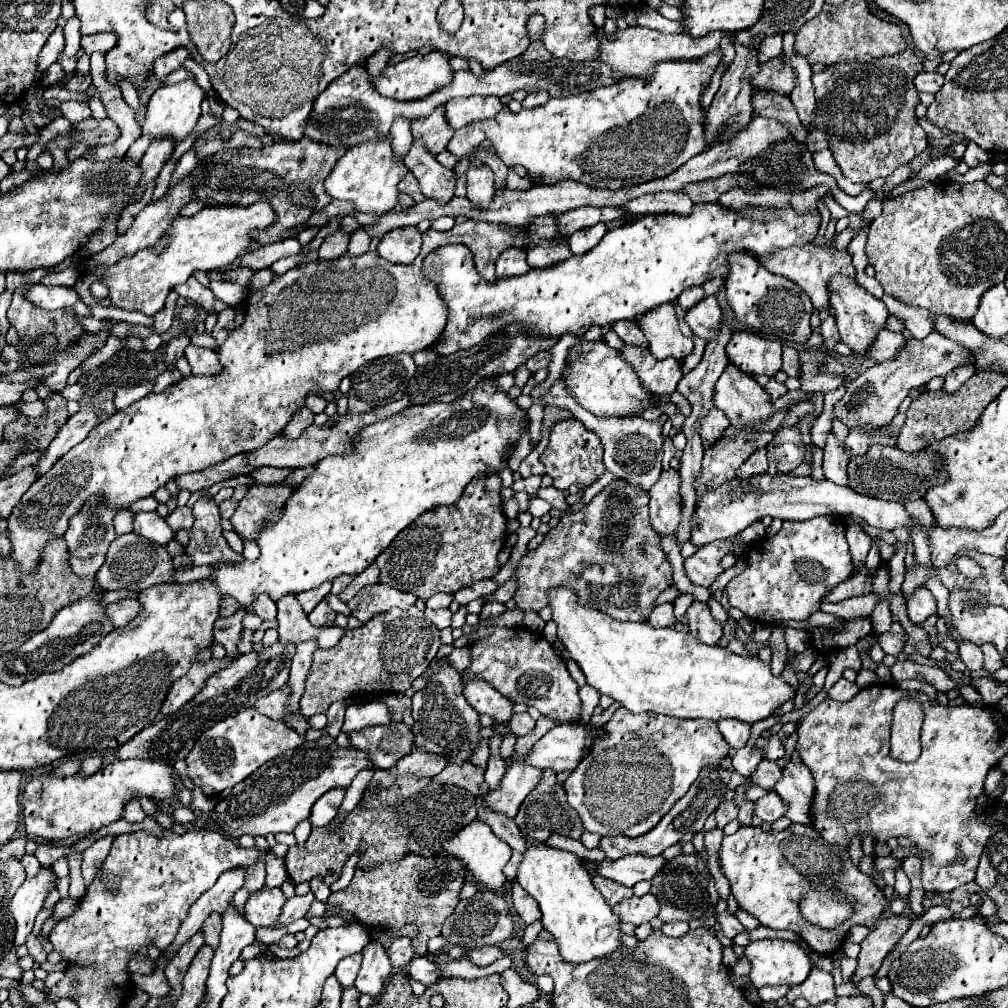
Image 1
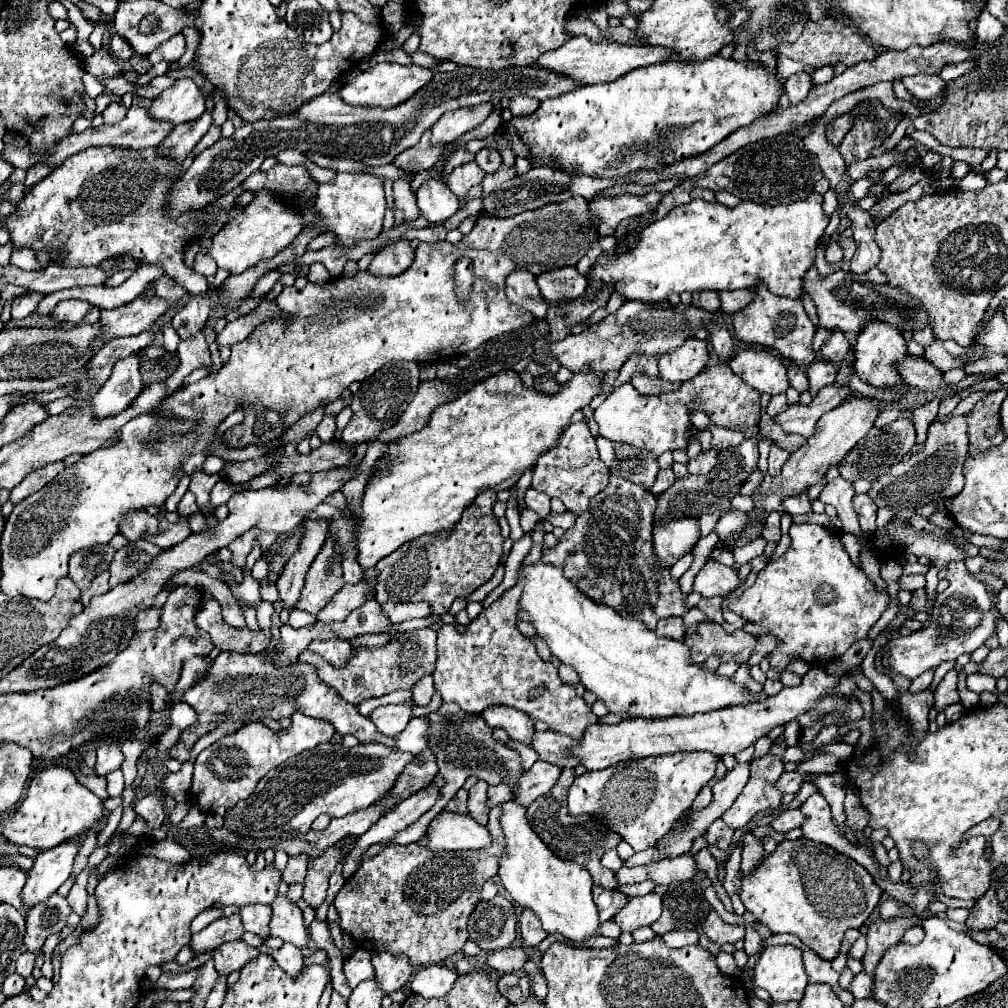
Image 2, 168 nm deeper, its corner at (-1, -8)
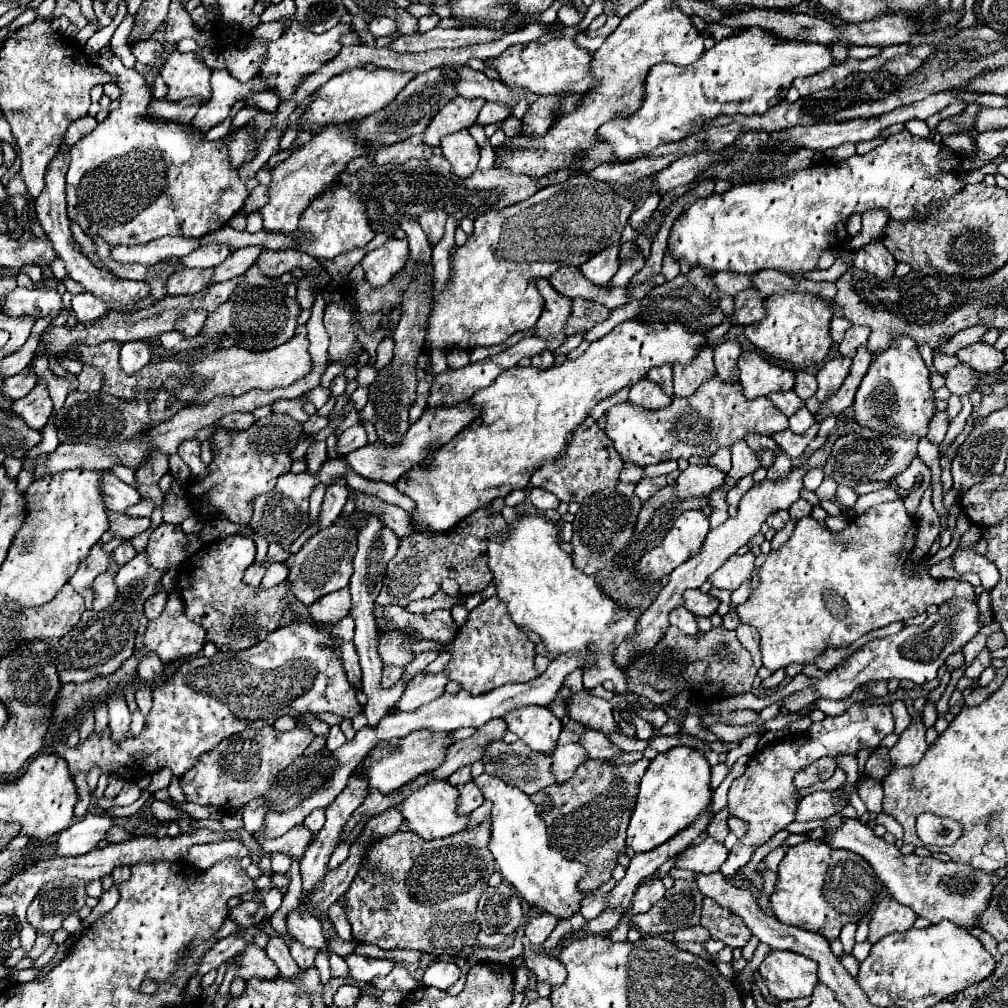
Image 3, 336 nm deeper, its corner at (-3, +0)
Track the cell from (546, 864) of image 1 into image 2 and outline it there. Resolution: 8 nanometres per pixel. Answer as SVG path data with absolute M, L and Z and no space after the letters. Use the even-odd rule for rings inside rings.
M514 801L502 805L500 825L506 837L506 857L500 861L500 881L510 893L510 897L520 905L532 909L540 921L542 929L552 935L562 935L584 947L592 937L600 935L598 907L592 901L592 877L574 861L562 861L542 843L542 839L530 829L526 821L526 809Z

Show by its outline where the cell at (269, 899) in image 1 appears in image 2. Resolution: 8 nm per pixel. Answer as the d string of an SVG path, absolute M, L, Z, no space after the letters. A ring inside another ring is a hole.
M276 897L270 907L270 937L280 937L282 941L292 943L296 947L306 947L306 929L300 907L288 897Z

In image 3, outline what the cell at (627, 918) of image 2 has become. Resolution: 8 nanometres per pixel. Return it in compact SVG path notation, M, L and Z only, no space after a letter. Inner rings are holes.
M650 877L650 879L642 881L634 893L632 911L634 913L646 913L656 901L660 901L664 897L664 893L666 893L666 889L664 889L660 877Z

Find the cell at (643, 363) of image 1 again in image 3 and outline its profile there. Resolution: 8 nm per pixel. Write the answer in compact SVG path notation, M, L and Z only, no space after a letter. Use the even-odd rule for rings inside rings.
M642 379L638 381L632 389L630 389L630 395L628 395L628 401L636 407L642 407L642 409L650 409L650 411L656 411L656 409L664 409L670 405L670 397L666 397L666 393L652 381L648 379Z

